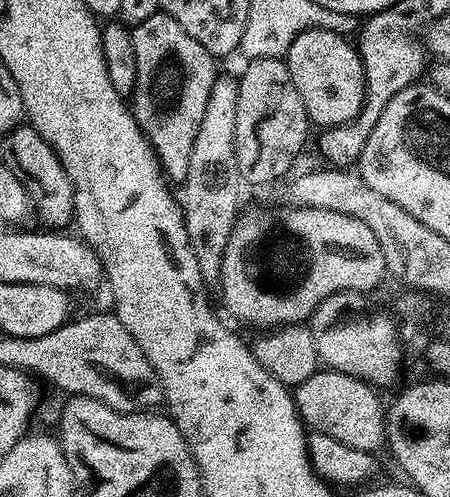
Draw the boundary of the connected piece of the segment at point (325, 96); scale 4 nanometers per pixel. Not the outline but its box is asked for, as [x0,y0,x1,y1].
[283,28,365,130]

